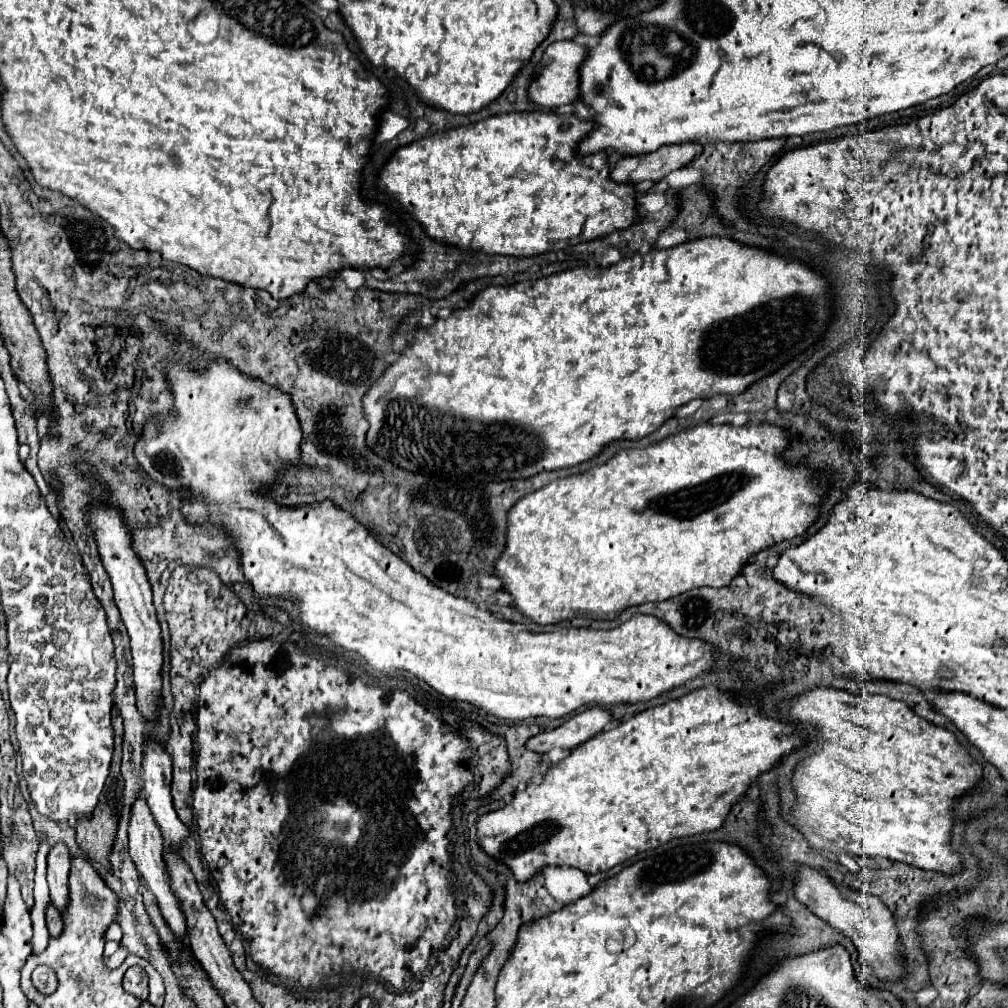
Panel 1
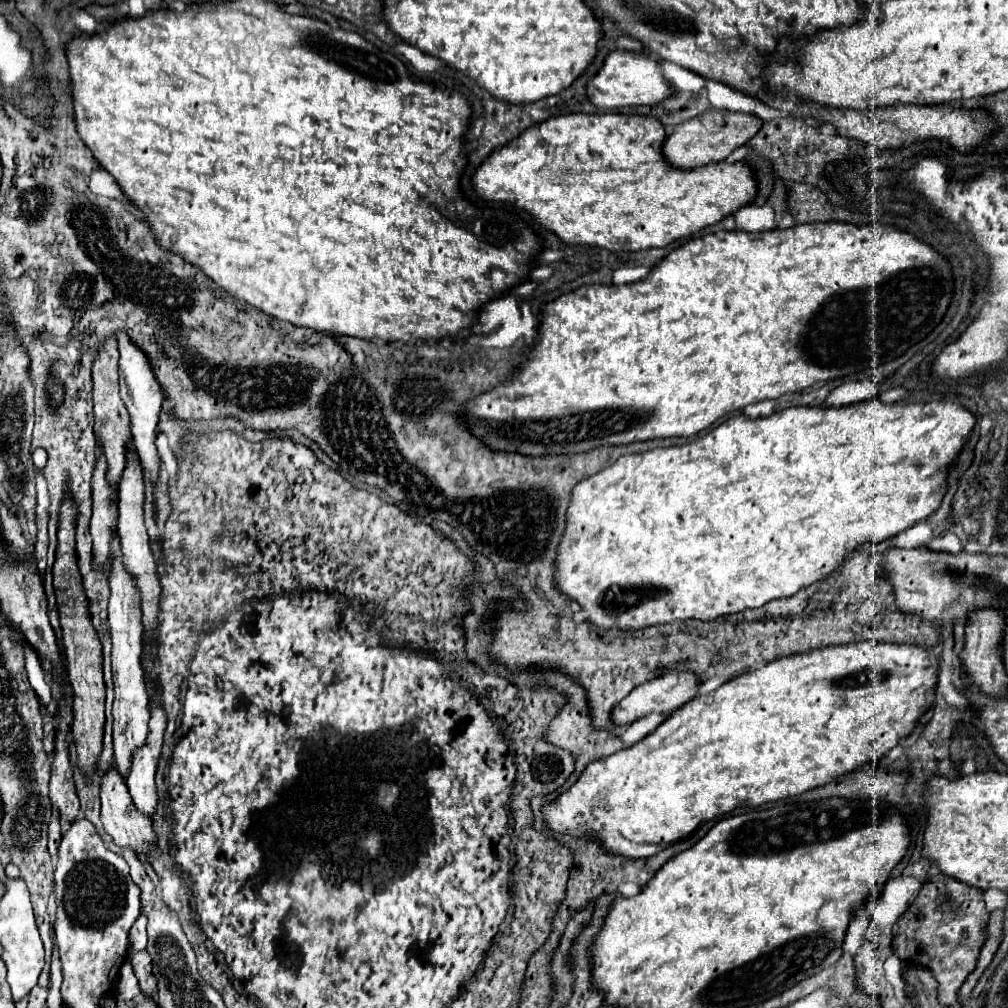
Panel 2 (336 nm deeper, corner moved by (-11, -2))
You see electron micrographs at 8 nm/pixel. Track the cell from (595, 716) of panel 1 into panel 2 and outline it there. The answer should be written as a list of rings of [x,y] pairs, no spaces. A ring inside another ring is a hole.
[[[676,672],[676,674],[664,674],[662,678],[654,678],[650,682],[644,682],[642,686],[638,686],[636,690],[632,690],[628,694],[628,698],[624,698],[622,702],[618,702],[614,708],[612,708],[612,714],[610,714],[610,722],[614,726],[626,726],[626,724],[632,724],[640,718],[646,718],[648,714],[652,712],[660,712],[660,714],[666,714],[666,712],[672,712],[676,708],[680,708],[682,704],[686,704],[688,700],[692,700],[698,692],[698,678],[690,672]]]

